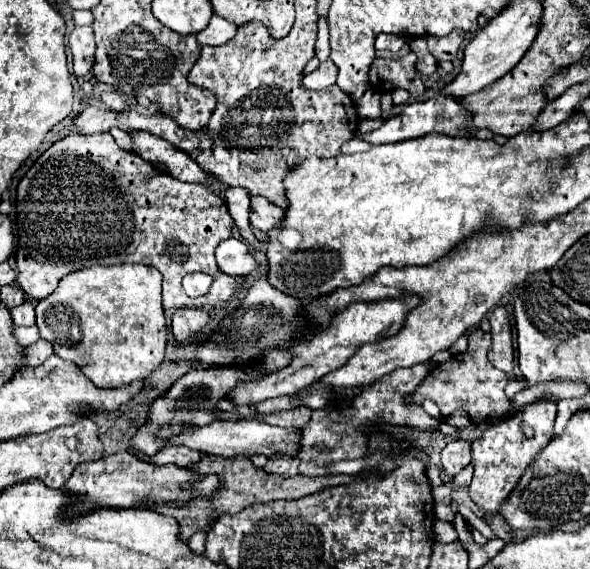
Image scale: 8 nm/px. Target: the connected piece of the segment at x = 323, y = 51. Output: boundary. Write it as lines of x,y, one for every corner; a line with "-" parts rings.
327,17
319,19
319,37
317,37
317,47
315,47
317,59
325,61
329,57
329,37
327,37

